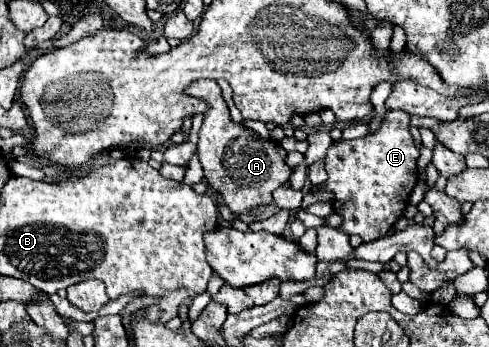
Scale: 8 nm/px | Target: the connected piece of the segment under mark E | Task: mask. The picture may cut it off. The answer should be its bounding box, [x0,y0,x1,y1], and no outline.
[322,111,420,243]

